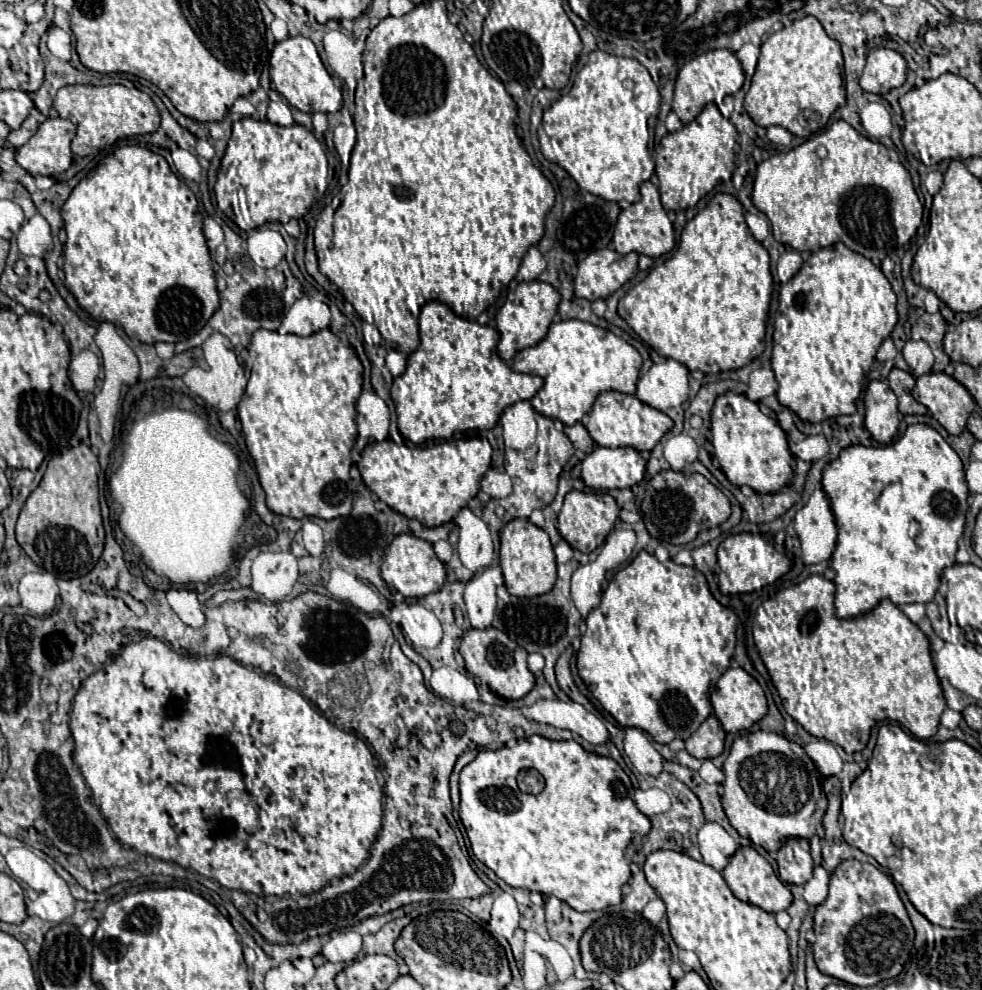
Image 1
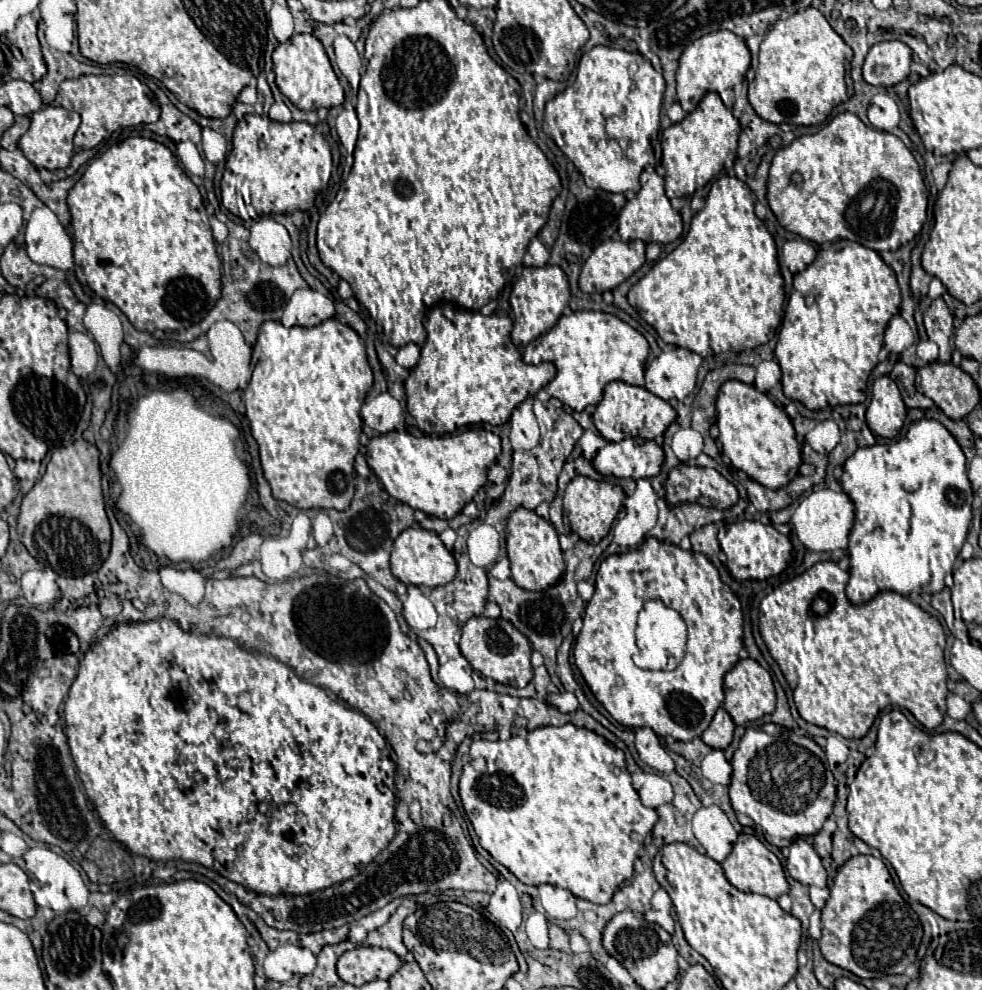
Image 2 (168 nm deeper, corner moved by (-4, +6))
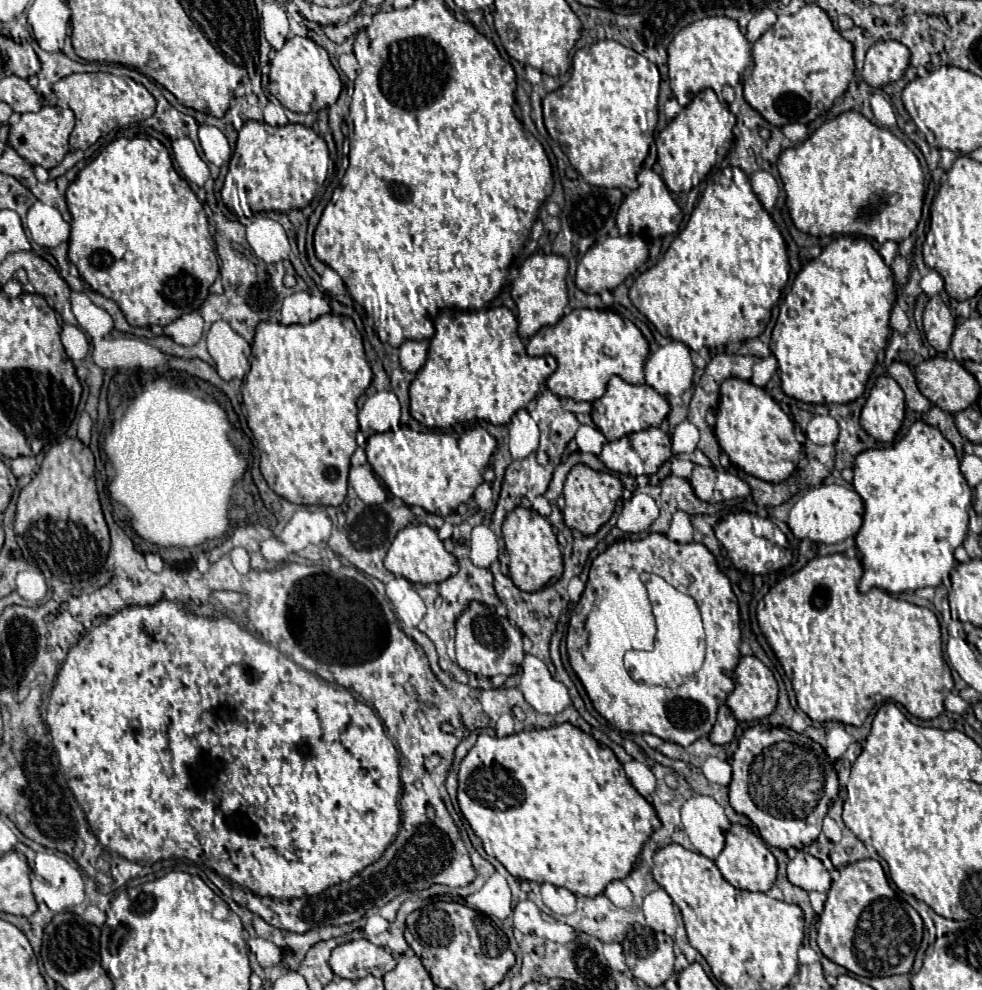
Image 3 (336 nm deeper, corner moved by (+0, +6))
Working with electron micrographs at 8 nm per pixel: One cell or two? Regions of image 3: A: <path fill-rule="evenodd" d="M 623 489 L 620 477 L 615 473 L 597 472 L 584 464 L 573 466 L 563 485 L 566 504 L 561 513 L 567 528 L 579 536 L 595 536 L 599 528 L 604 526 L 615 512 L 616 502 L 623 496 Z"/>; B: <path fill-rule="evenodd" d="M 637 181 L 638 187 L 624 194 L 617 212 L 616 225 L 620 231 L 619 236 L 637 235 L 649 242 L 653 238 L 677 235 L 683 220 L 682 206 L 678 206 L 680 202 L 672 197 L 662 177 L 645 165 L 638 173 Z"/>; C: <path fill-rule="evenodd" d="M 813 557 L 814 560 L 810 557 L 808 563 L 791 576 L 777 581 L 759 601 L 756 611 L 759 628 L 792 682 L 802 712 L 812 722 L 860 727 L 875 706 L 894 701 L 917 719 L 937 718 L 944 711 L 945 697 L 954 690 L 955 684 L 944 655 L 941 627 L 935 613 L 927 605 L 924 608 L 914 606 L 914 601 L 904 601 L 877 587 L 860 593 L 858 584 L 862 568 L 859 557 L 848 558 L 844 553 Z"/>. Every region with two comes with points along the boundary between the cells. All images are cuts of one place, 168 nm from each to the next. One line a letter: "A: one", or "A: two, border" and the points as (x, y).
A: one
B: one
C: one

